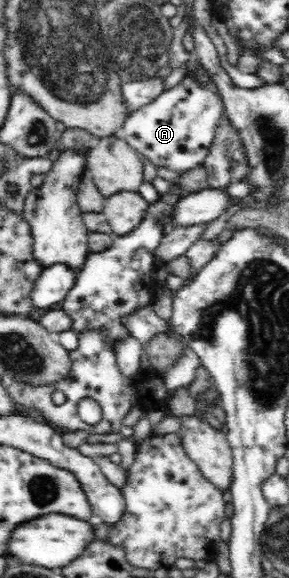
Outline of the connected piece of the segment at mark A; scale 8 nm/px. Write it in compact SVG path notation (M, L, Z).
M184 77L177 86L164 89L153 102L131 113L113 136L126 140L131 148L150 158L158 167L164 166L179 174L204 162L223 114L224 102L215 83L203 87L191 77Z

